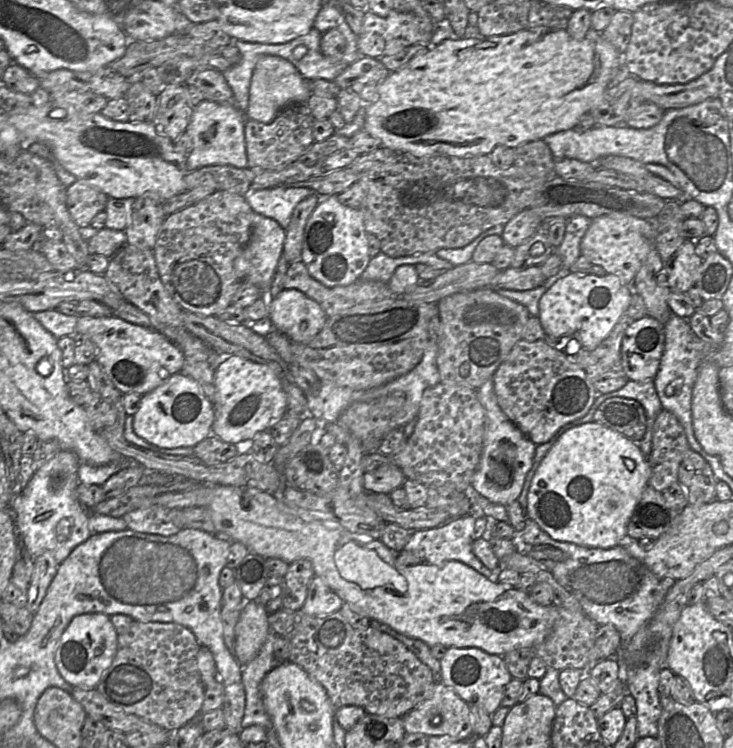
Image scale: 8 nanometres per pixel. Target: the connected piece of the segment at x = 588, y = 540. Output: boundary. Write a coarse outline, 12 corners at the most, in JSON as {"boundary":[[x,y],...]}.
{"boundary":[[597,422],[562,433],[526,515],[551,538],[608,549],[651,467]]}

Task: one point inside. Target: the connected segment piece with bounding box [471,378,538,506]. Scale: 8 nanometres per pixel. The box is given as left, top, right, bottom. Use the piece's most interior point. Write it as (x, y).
(507, 455)

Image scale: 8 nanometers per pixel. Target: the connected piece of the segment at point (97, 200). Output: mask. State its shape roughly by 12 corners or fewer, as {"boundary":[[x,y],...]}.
{"boundary":[[77,180],[66,188],[69,214],[91,225],[108,196]]}

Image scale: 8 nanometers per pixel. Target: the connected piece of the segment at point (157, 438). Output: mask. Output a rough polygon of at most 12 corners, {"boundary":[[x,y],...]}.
{"boundary":[[181,371],[142,396],[133,428],[157,447],[194,448],[214,404]]}

